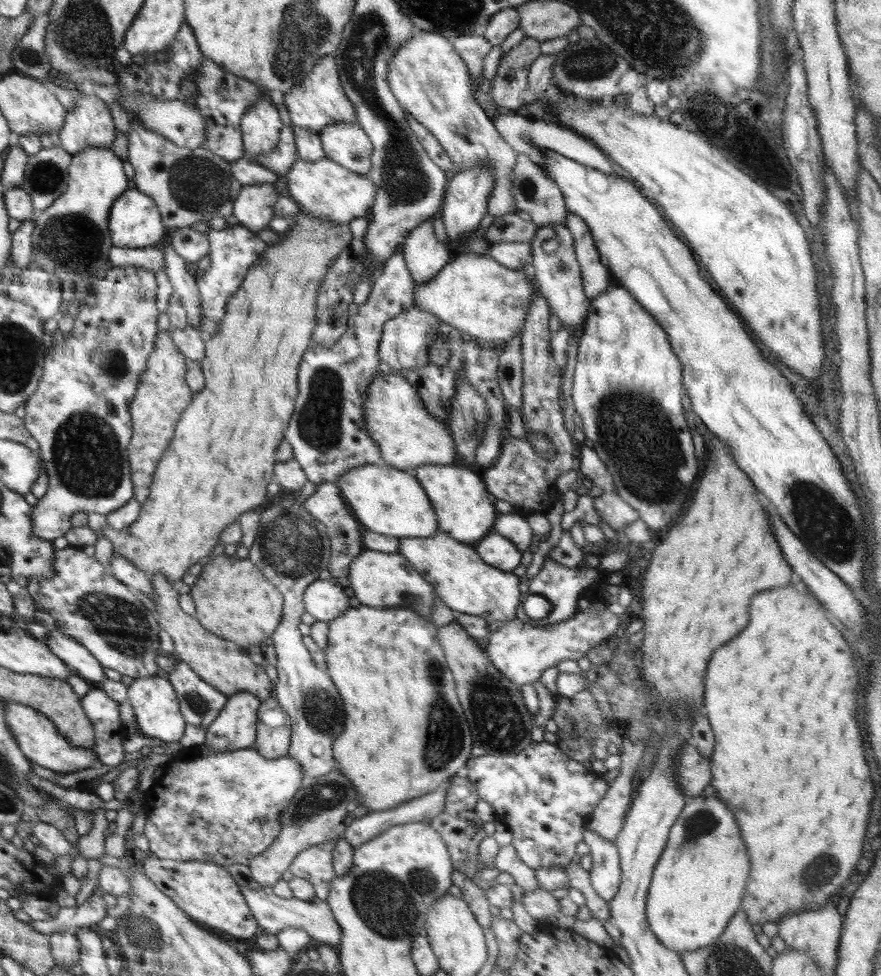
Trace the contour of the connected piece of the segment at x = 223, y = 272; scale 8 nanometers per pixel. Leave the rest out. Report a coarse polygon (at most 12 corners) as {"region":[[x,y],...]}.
{"region":[[238,225],[210,227],[211,271],[196,279],[201,334],[214,336],[225,304],[269,247]]}

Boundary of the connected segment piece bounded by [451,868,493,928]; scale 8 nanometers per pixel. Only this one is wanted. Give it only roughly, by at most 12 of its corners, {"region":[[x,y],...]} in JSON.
{"region":[[455,868],[451,877],[482,927],[493,915],[486,892]]}

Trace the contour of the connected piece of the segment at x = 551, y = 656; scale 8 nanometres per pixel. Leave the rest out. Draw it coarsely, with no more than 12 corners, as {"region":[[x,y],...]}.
{"region":[[606,607],[548,626],[506,622],[483,645],[516,687],[621,632]]}

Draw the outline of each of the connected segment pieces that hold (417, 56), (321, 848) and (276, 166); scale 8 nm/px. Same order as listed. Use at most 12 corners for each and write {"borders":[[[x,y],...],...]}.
{"borders":[[[414,29],[387,64],[390,90],[454,170],[492,160],[487,212],[519,213],[517,153],[470,88],[465,60]],[[337,840],[297,854],[290,872],[307,880],[315,897],[327,901]],[[293,125],[282,127],[276,147],[253,162],[283,176],[298,157]]]}

